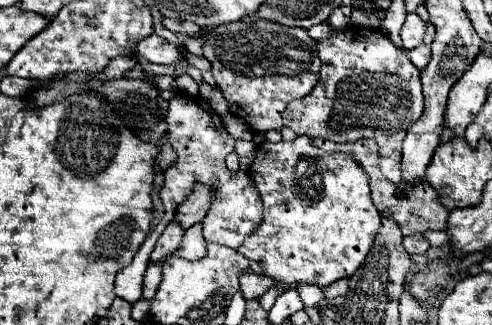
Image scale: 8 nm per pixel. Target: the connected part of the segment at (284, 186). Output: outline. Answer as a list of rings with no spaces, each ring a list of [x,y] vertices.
[[[299,135],[291,143],[265,141],[257,147],[249,175],[263,199],[263,221],[237,251],[259,261],[263,273],[277,281],[327,287],[361,267],[379,229],[375,221],[381,217],[371,201],[369,177],[355,157],[323,151],[311,141]]]

